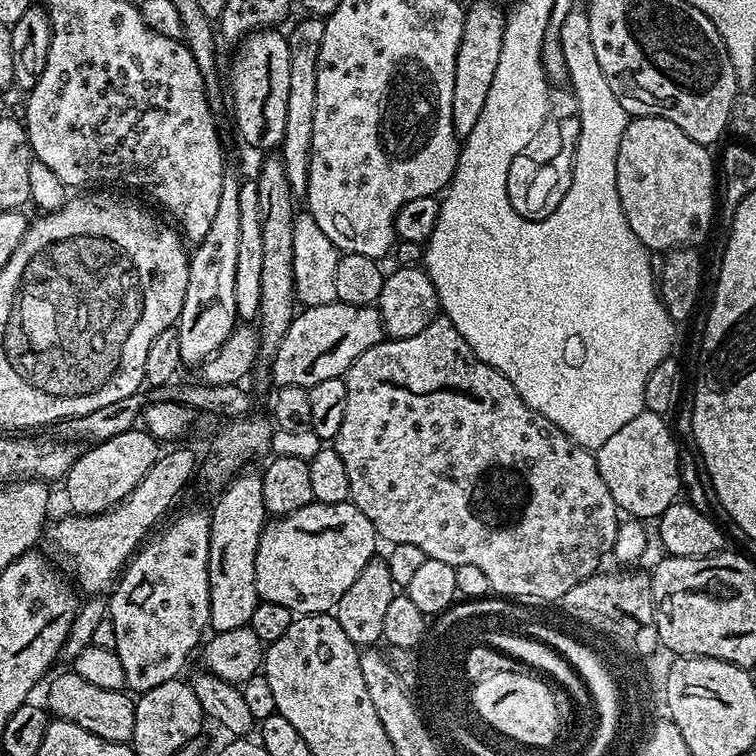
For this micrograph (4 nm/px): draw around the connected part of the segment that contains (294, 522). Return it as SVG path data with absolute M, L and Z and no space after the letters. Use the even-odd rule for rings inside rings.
M313 502L311 504L303 504L301 508L295 512L289 512L277 524L269 523L264 531L260 533L260 545L256 550L256 595L261 601L270 600L275 604L281 604L292 609L296 614L324 614L335 605L336 598L354 582L354 578L358 578L360 571L367 566L368 561L377 555L376 543L378 537L376 535L376 527L370 522L370 518L366 518L366 514L362 514L362 510L357 508L351 502L341 502L339 504L322 504Z

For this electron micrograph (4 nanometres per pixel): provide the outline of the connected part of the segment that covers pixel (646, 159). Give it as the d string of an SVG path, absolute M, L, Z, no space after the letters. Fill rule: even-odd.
M637 116L629 119L626 130L620 139L620 145L618 146L618 158L616 159L616 195L622 202L622 210L626 214L626 222L630 222L630 230L634 230L634 234L643 242L645 248L649 250L655 250L655 248L671 250L677 246L691 243L695 236L700 236L707 230L708 223L712 220L712 191L715 188L717 191L718 188L718 172L714 167L714 156L711 156L708 152L711 151L705 145L687 136L674 121L668 120L664 116Z

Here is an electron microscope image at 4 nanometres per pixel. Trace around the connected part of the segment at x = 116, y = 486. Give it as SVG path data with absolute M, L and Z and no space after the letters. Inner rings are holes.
M134 426L128 432L88 446L68 468L68 481L64 488L72 503L71 511L76 514L95 514L111 508L113 504L119 504L158 459L156 445L156 437L147 430Z

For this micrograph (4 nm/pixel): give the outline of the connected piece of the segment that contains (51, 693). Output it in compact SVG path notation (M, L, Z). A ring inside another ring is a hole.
M65 670L52 680L48 688L48 704L53 717L74 722L103 740L112 740L115 744L131 741L136 706L127 691L102 690L102 686L93 686L91 682L86 682L86 678L78 678L76 672Z

